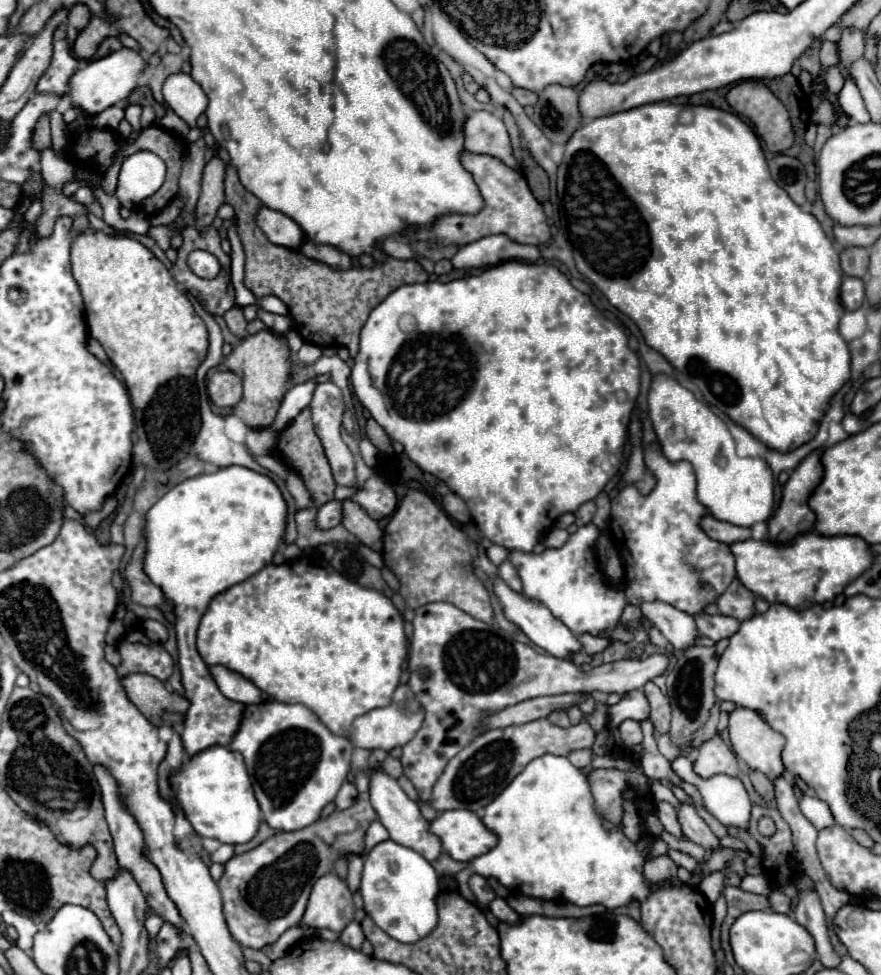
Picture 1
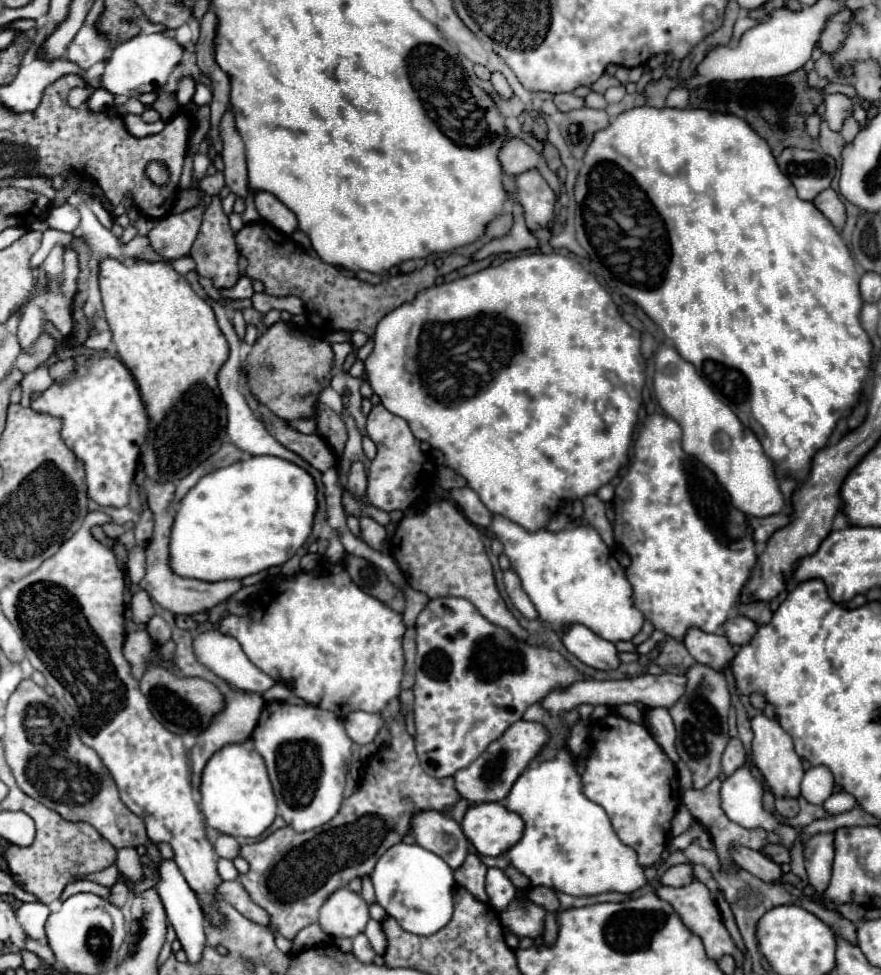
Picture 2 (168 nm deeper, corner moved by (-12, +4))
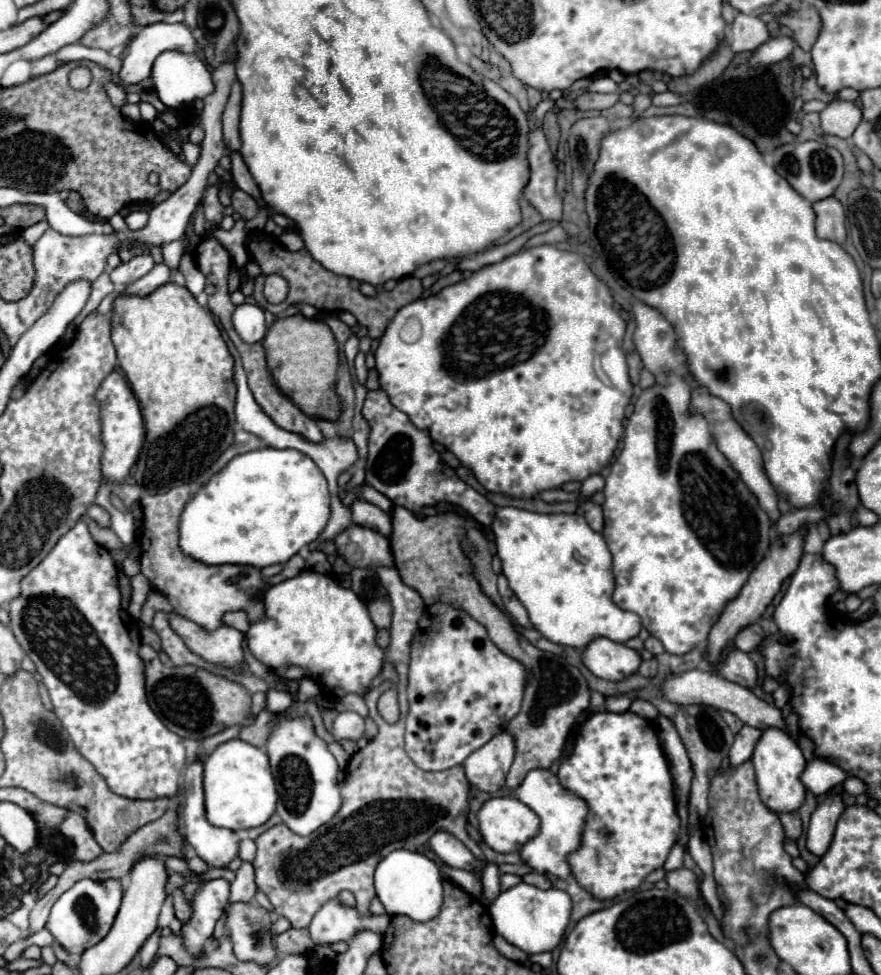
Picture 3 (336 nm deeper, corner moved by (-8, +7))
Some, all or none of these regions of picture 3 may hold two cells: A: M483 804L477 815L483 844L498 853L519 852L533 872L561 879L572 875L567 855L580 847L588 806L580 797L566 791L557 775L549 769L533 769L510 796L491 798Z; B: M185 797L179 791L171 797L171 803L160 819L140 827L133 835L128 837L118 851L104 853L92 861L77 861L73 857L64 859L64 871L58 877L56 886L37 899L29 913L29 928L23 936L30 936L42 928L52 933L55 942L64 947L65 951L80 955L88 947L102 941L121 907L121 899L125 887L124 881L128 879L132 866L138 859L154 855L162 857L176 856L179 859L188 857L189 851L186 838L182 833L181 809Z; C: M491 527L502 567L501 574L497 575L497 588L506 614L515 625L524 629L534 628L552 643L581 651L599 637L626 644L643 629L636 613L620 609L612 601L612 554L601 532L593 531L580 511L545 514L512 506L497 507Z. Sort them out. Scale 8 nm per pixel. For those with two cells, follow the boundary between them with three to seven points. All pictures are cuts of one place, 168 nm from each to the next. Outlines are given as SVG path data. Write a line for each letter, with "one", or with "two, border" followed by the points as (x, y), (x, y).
A: two, border (510, 795), (526, 805), (539, 819), (539, 828), (536, 834), (519, 852)
B: two, border (123, 881), (113, 877), (103, 880), (80, 878), (53, 903), (45, 927)
C: two, border (501, 574), (505, 577), (509, 589), (523, 605), (533, 627)

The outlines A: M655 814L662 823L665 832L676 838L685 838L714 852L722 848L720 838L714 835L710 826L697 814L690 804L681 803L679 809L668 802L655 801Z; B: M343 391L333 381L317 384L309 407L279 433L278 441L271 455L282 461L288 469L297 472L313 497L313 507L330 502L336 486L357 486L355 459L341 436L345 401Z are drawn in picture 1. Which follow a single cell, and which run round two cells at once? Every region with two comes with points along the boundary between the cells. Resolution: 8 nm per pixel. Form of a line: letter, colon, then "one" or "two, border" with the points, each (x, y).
A: two, border (677, 809), (677, 820), (681, 827), (681, 832), (685, 836)
B: two, border (309, 406), (314, 431), (322, 443), (333, 480), (337, 484)

